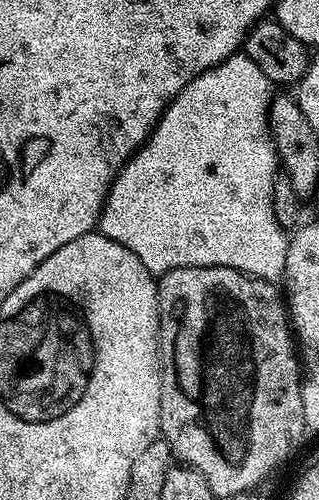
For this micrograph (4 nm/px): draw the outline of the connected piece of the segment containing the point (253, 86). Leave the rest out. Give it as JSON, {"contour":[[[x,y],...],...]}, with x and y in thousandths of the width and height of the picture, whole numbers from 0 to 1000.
{"contour":[[[743,102],[712,114],[696,126],[639,146],[624,146],[555,194],[530,202],[514,226],[489,240],[476,268],[451,280],[451,288],[417,306],[414,316],[379,334],[326,400],[313,424],[307,462],[357,486],[382,486],[395,502],[420,502],[433,518],[445,518],[445,534],[483,550],[511,550],[545,542],[558,534],[721,534],[787,554],[824,554],[831,562],[875,564],[897,542],[897,502],[909,480],[906,460],[887,458],[859,430],[859,366],[871,344],[871,316],[865,296],[853,284],[853,258],[840,252],[840,216],[853,212],[859,172],[850,162],[809,142],[809,126],[784,118],[759,102]]]}

